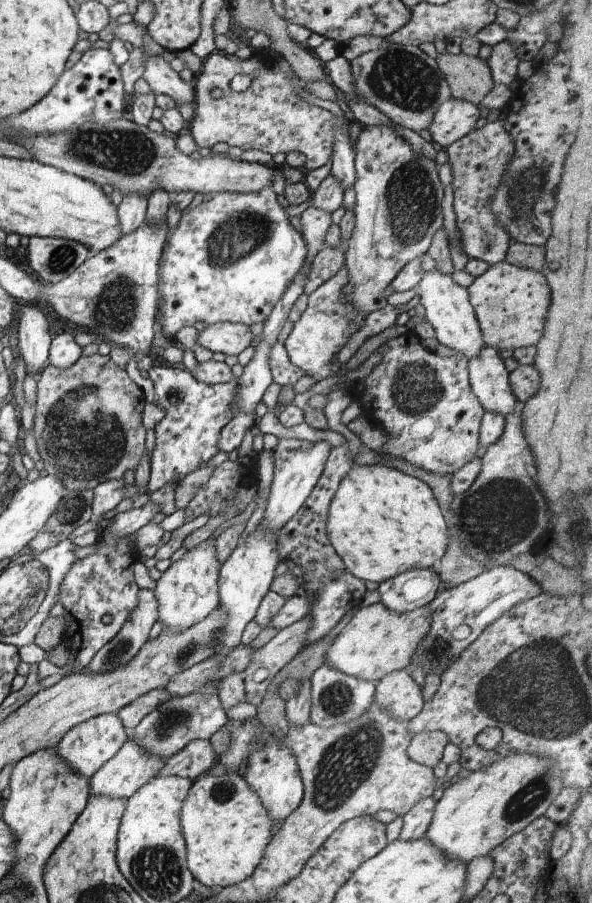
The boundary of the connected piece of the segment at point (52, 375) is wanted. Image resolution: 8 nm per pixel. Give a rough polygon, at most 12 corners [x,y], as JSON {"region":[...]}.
{"region":[[110,355],[49,364],[34,436],[68,491],[135,470],[144,392]]}

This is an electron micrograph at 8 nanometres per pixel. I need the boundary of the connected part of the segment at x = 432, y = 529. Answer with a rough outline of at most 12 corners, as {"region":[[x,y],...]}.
{"region":[[354,464],[326,528],[376,584],[431,569],[450,536],[430,487]]}

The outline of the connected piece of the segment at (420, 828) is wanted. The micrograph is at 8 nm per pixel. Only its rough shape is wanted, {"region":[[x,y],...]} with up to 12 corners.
{"region":[[434,797],[419,800],[404,815],[400,840],[425,836]]}

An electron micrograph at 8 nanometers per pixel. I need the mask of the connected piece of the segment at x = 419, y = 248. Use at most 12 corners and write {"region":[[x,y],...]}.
{"region":[[394,124],[356,142],[352,306],[443,228],[444,186]]}

